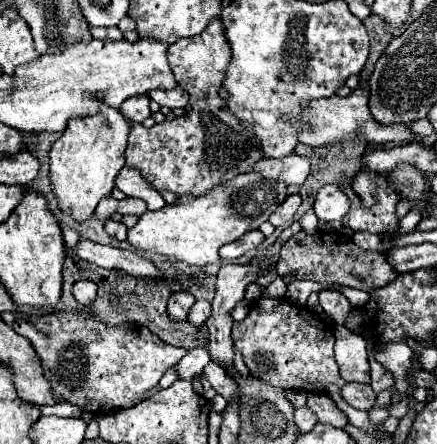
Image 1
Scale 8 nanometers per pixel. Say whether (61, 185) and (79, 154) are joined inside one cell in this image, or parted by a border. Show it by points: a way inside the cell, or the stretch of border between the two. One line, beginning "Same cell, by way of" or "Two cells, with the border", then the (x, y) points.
Same cell, by way of (68, 170)

